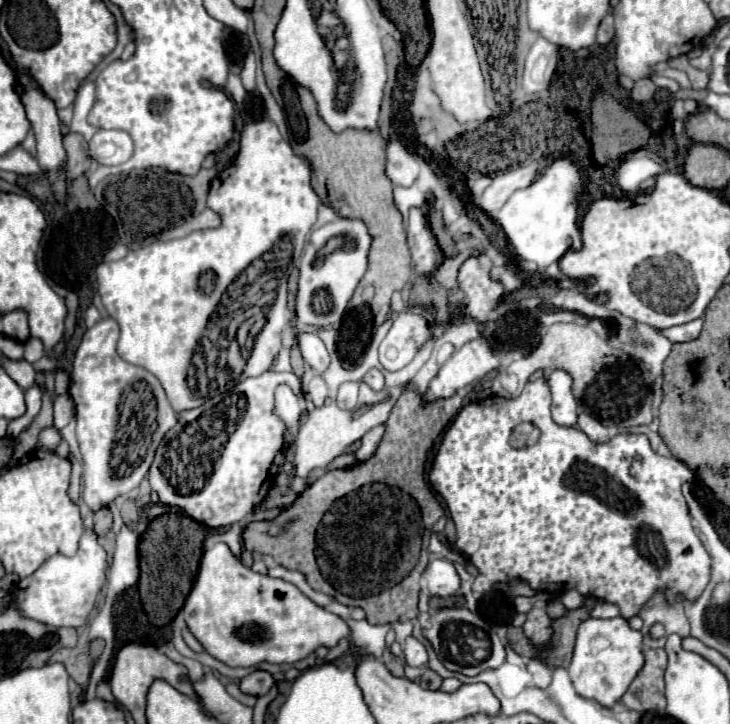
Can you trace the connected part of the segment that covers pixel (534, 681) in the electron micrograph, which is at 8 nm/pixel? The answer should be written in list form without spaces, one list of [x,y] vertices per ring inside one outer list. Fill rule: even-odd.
[[[531,659],[527,665],[531,673],[531,685],[539,689],[547,689],[551,685],[551,667],[539,659]]]

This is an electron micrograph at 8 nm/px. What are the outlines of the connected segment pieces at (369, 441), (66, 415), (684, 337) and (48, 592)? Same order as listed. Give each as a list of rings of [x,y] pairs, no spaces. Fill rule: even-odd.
[[[379,425],[379,427],[371,429],[371,431],[361,439],[361,447],[355,451],[357,461],[365,461],[365,459],[369,459],[369,457],[375,453],[375,449],[377,449],[381,437],[383,437],[383,431],[385,431],[385,425]]]
[[[59,395],[53,403],[53,411],[55,411],[55,427],[63,429],[75,417],[73,399],[69,395]]]
[[[697,319],[697,321],[685,323],[685,325],[677,325],[677,327],[665,329],[663,333],[665,333],[673,343],[685,343],[685,341],[697,339],[697,337],[701,335],[701,329],[703,329],[703,319]]]
[[[85,531],[79,543],[79,551],[73,557],[51,557],[33,575],[17,583],[15,605],[21,609],[21,613],[25,613],[25,617],[33,617],[45,625],[77,629],[87,621],[91,609],[95,607],[97,595],[105,583],[105,569],[105,551],[97,543],[97,535],[93,531]]]

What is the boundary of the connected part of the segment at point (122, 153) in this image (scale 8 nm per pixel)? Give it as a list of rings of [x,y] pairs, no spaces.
[[[99,129],[89,141],[89,151],[101,165],[121,165],[133,155],[133,139],[121,129]]]

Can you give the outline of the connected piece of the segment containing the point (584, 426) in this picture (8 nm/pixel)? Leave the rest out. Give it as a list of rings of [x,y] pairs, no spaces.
[[[581,413],[579,415],[579,421],[577,421],[577,427],[587,435],[591,437],[593,441],[601,443],[601,441],[609,441],[609,431],[593,417],[589,417],[587,413]]]

